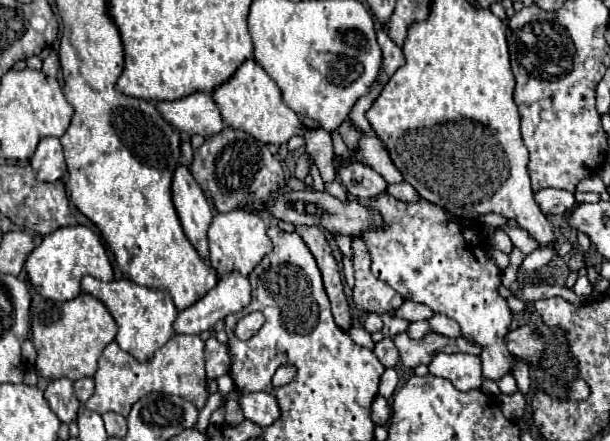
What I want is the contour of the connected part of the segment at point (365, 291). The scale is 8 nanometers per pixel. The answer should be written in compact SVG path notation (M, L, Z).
M353 240L353 266L355 266L355 286L353 286L353 302L361 312L377 312L389 314L389 310L397 310L405 300L393 290L387 282L375 278L371 272L371 254L363 240Z

